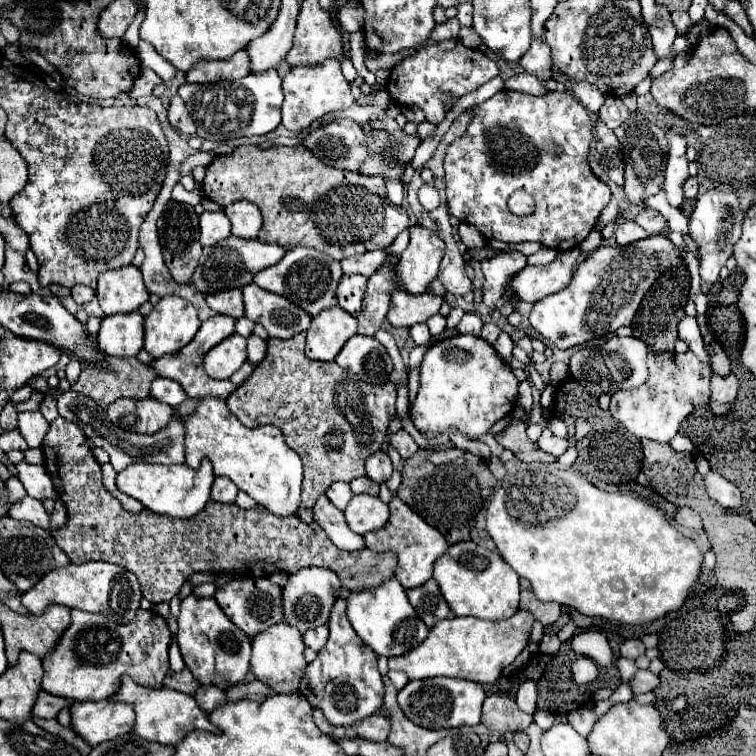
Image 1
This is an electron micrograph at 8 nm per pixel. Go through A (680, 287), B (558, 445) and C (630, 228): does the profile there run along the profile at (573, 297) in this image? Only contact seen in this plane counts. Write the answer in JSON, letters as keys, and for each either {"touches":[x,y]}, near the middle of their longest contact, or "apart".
{"A":{"touches":[649,289]},"B":"apart","C":{"touches":[633,242]}}

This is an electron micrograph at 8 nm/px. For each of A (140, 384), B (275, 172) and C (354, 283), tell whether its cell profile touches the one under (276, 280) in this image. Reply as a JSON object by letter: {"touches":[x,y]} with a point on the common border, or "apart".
{"A":"apart","B":{"touches":[317,250]},"C":{"touches":[336,290]}}

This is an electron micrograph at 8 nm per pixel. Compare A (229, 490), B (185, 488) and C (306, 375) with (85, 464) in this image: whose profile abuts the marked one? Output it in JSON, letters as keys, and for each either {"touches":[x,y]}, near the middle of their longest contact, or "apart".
{"A":{"touches":[222,502]},"B":{"touches":[162,514]},"C":{"touches":[305,522]}}

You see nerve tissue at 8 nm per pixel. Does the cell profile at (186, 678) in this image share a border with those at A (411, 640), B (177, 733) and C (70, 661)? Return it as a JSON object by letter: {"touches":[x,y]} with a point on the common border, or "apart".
{"A":"apart","B":{"touches":[178,691]},"C":{"touches":[165,677]}}

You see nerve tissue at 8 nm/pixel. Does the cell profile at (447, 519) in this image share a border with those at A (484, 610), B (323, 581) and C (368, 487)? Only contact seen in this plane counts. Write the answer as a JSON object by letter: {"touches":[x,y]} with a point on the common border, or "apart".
{"A":{"touches":[459,541]},"B":"apart","C":"apart"}

